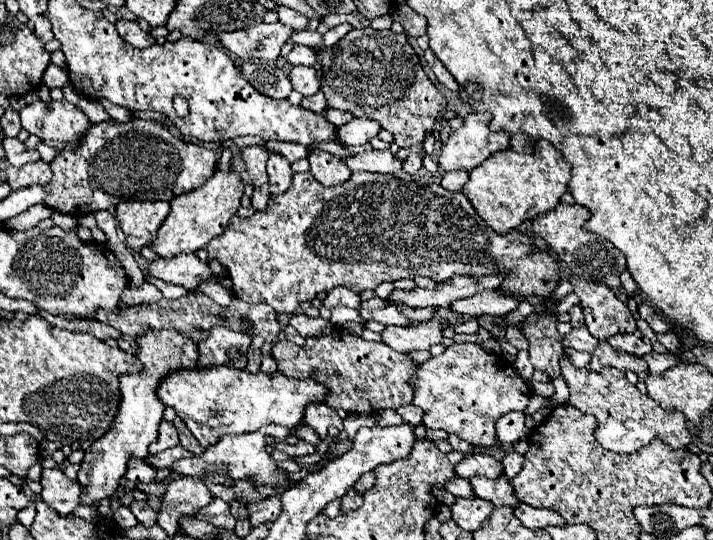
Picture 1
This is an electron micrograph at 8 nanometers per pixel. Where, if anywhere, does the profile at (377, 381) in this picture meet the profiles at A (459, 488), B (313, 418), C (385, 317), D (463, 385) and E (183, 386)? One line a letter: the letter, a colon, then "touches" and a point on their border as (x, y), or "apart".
A: apart
B: touches (330, 406)
C: apart
D: touches (412, 385)
E: touches (307, 378)

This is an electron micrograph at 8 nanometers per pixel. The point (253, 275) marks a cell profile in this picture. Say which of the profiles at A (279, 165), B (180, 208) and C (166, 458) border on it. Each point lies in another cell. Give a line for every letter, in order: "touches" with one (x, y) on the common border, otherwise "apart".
A: touches (286, 189)
B: touches (222, 233)
C: apart

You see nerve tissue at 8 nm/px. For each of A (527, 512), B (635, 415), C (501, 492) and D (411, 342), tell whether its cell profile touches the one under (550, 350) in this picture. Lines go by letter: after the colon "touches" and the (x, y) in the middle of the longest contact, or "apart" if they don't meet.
A: apart
B: touches (559, 365)
C: apart
D: apart

